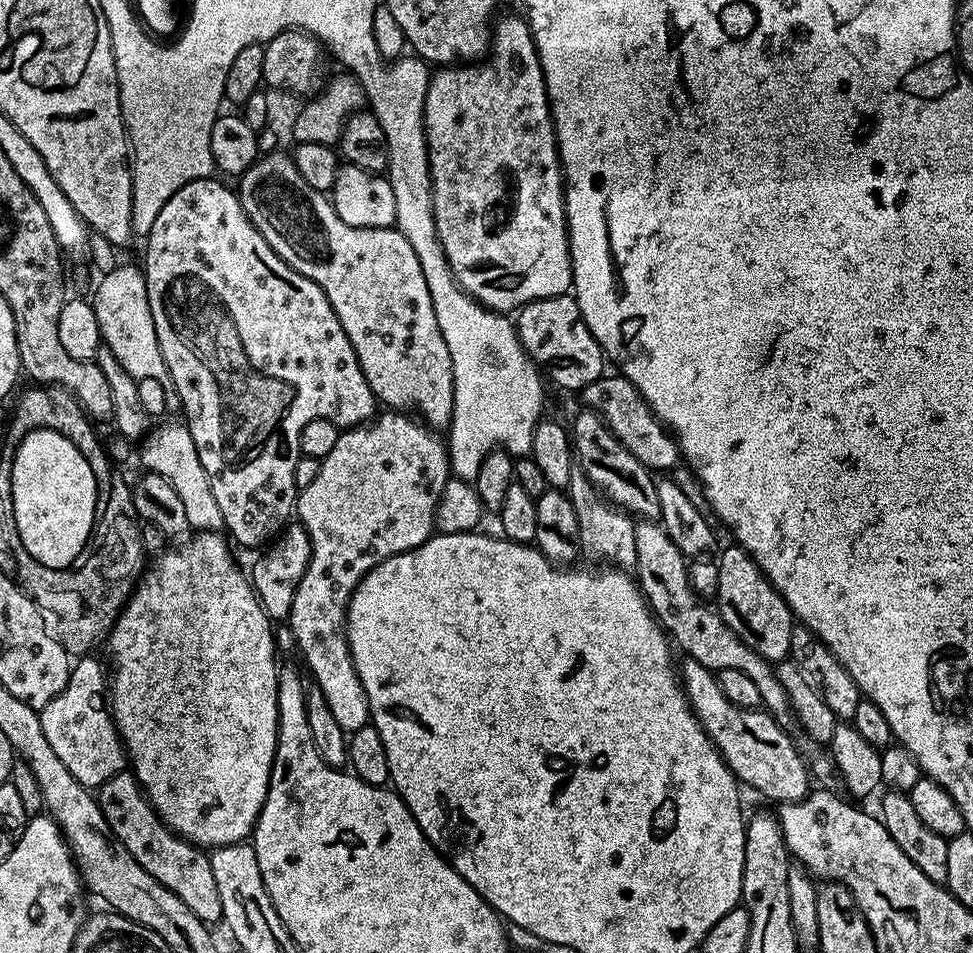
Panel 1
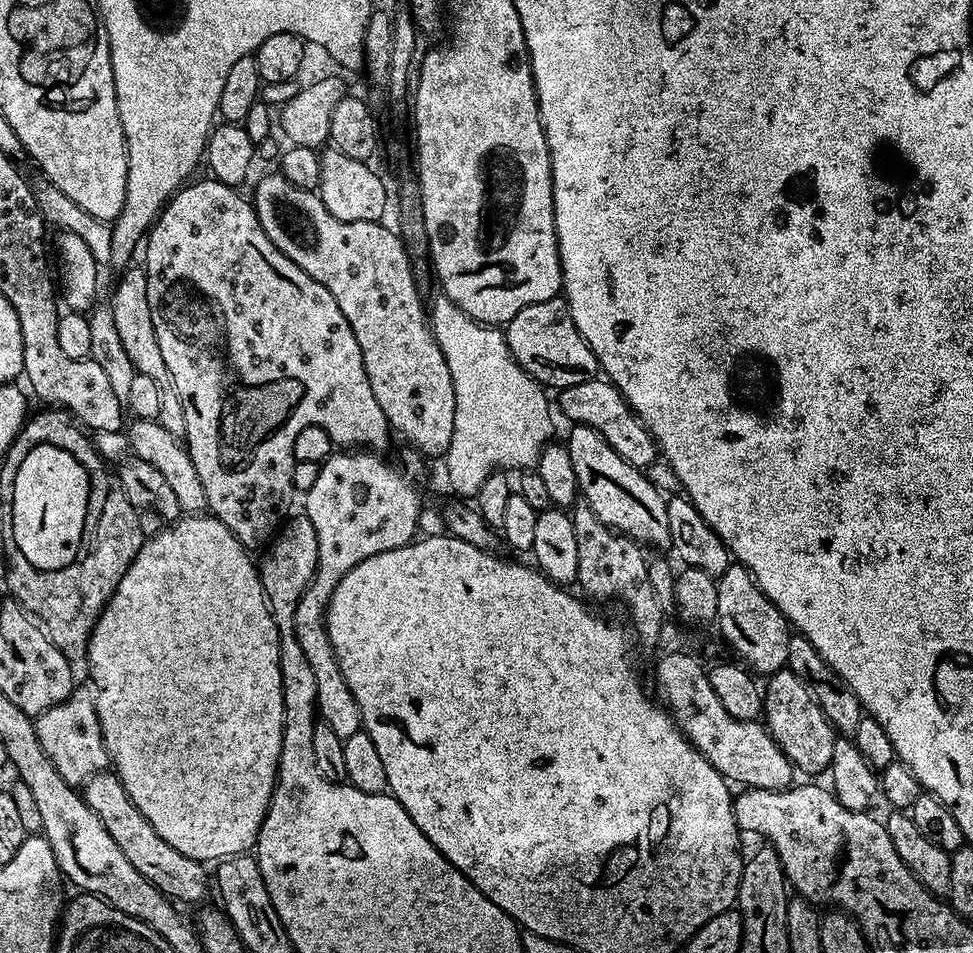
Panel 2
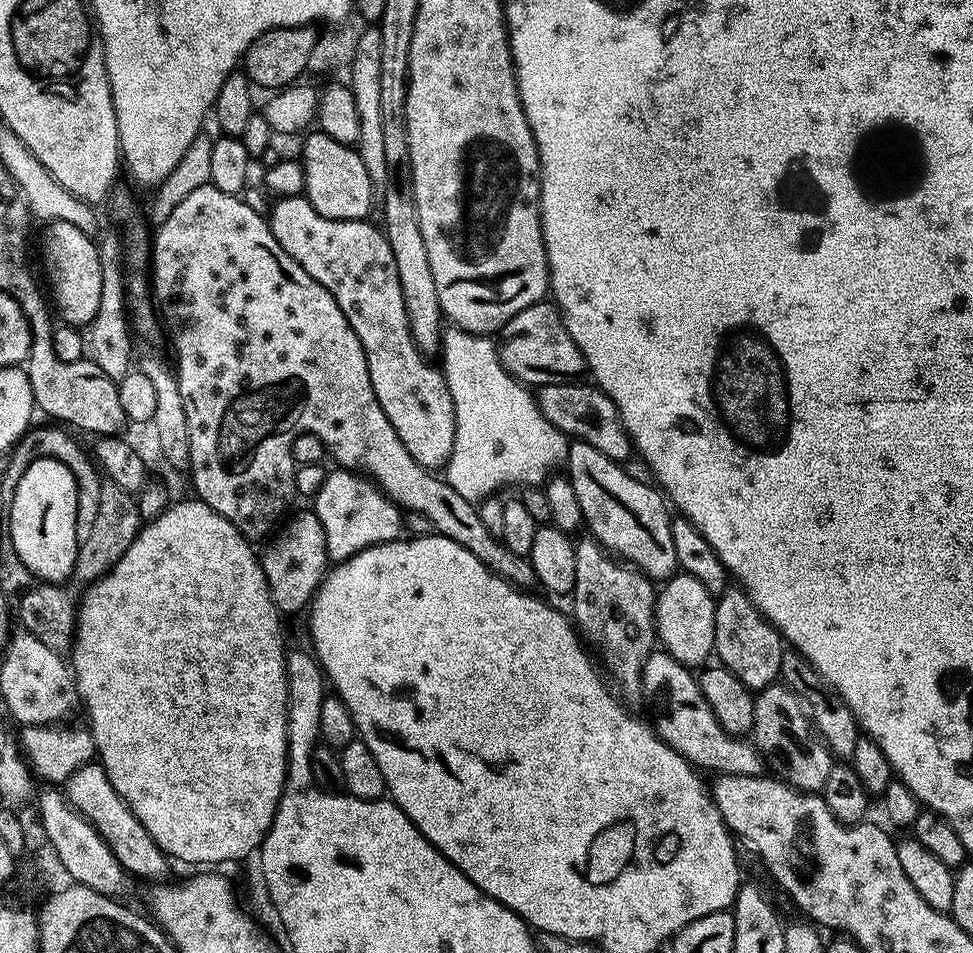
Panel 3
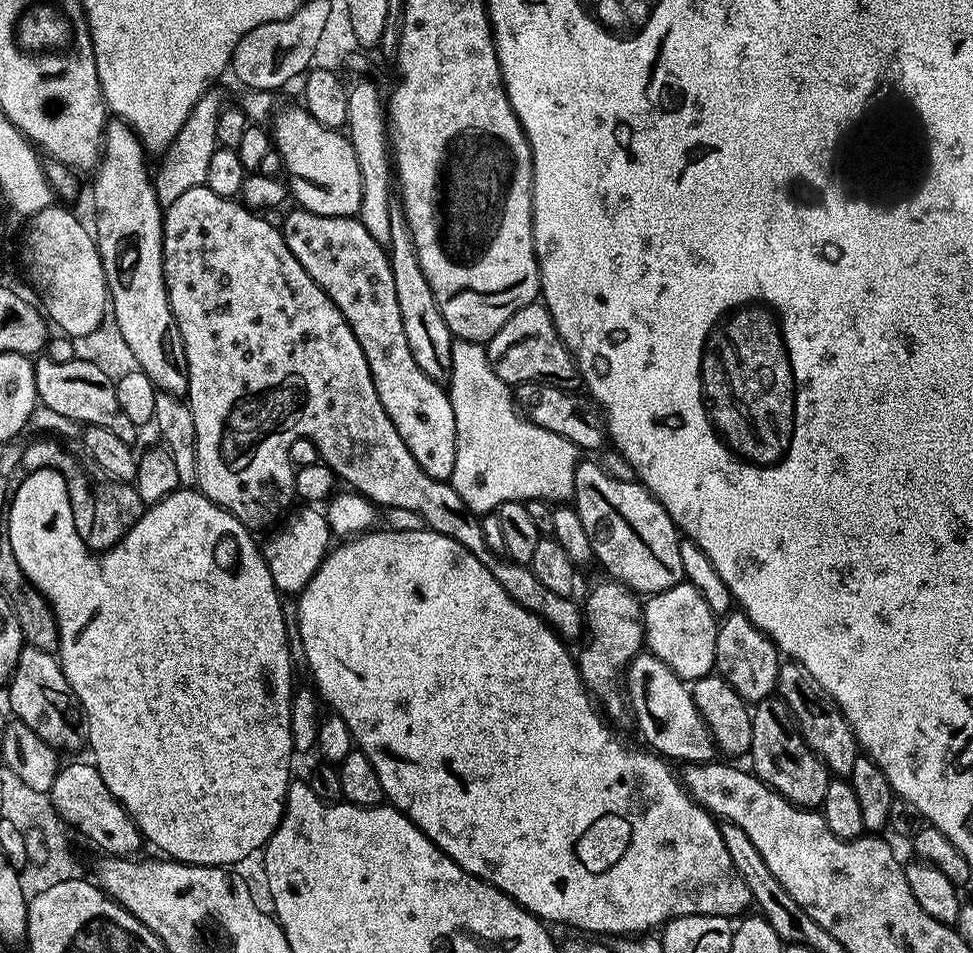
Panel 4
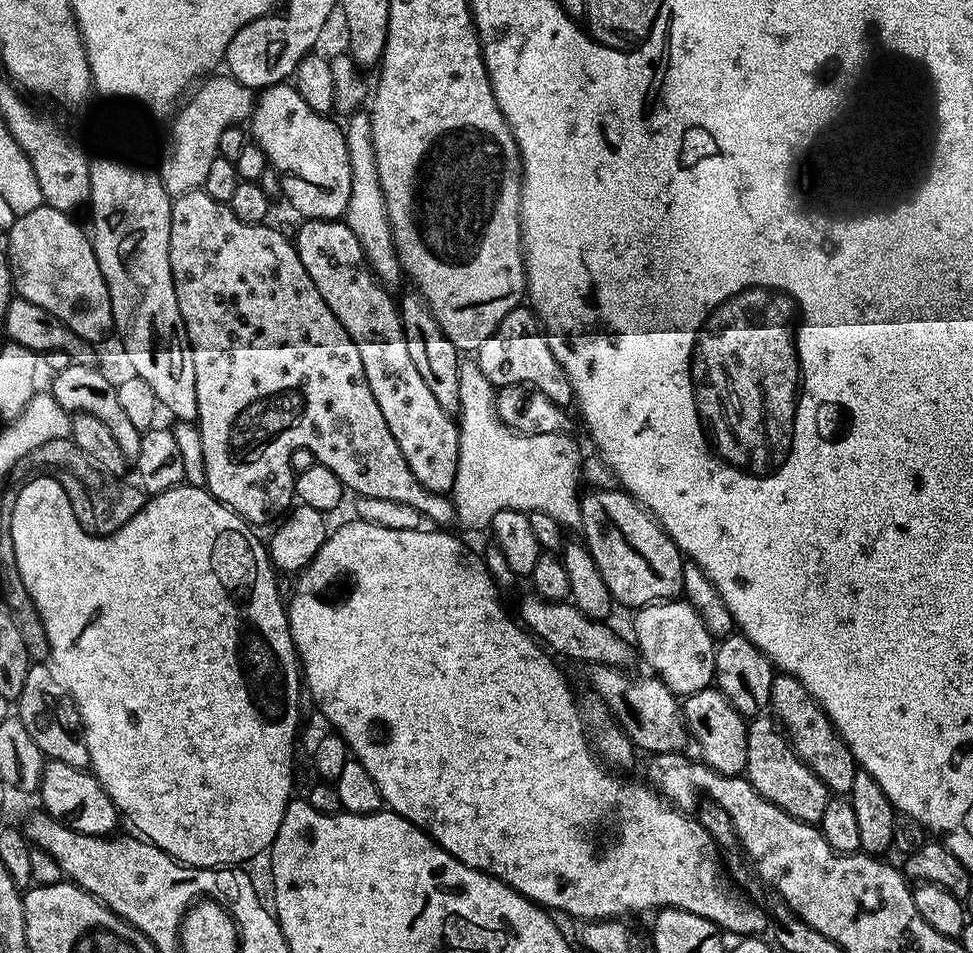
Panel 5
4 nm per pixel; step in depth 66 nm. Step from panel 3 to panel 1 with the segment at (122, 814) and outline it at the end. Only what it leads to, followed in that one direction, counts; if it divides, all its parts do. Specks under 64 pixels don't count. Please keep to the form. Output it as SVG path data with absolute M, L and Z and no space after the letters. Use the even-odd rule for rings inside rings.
M131 771L119 772L98 789L100 809L106 818L116 844L126 846L128 853L166 890L178 894L199 920L209 926L222 920L222 898L218 898L218 885L214 882L214 870L210 870L211 855L203 848L189 844L167 828L159 814L152 809L144 789L136 782Z

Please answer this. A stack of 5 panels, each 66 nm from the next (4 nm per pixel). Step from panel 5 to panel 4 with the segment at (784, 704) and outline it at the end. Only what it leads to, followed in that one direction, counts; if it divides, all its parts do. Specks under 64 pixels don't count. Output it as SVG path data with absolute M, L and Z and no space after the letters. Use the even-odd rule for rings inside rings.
M795 662L781 663L776 692L792 712L810 750L827 766L829 773L836 778L851 777L854 758L861 756L862 752L856 743L854 730L850 730L850 722L846 722L842 710L830 698L830 694L826 694L826 690L822 690L822 686L810 678L808 671Z

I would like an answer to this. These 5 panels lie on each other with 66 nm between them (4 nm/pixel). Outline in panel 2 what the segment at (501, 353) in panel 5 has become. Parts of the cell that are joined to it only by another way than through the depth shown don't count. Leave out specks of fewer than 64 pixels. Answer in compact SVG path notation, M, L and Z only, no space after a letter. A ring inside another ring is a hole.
M563 298L534 302L534 306L518 310L503 329L503 334L514 362L518 362L518 366L522 366L522 370L526 370L526 374L533 376L545 389L559 390L597 379L600 363L586 338L578 334L578 326L574 326L574 318L570 318L568 303Z

